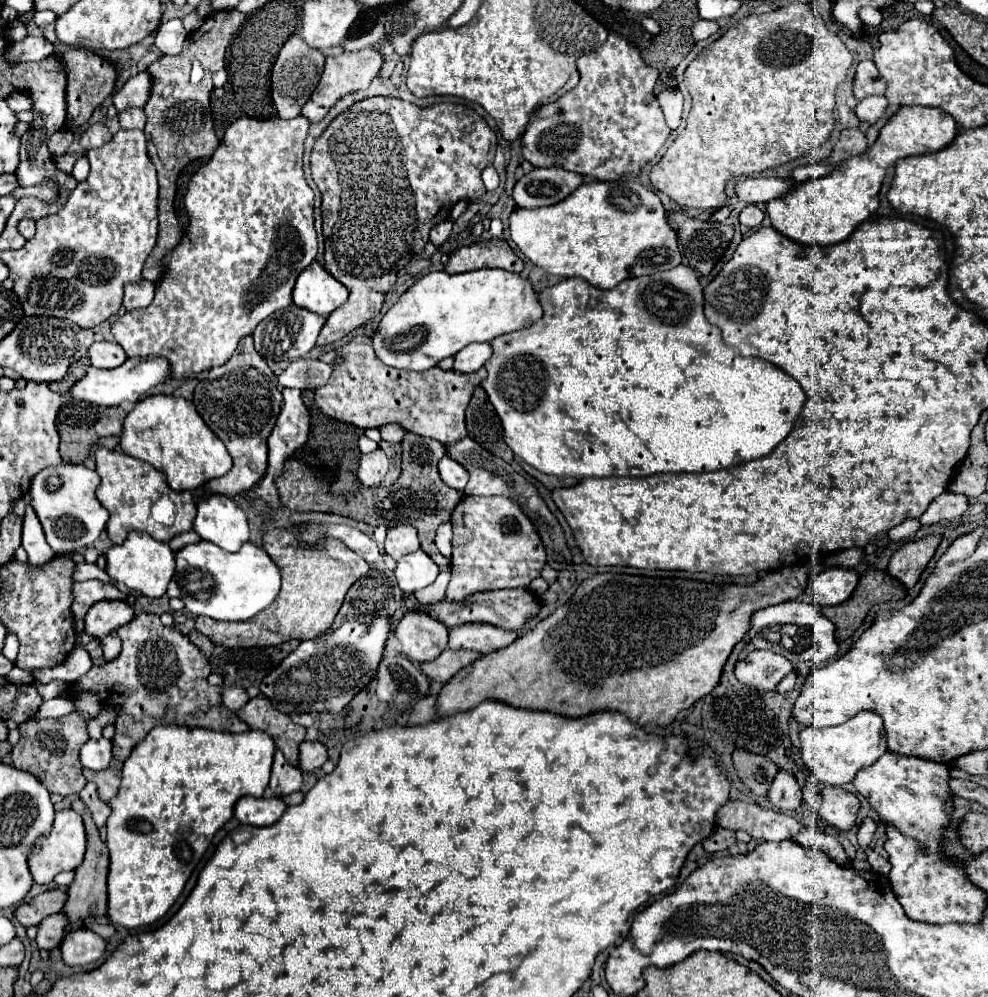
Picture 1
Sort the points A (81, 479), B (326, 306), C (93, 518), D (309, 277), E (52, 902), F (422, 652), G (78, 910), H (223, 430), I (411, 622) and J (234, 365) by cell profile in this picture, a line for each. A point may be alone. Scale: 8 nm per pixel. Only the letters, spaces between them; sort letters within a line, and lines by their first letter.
A C
B D
E
F I
G
H J

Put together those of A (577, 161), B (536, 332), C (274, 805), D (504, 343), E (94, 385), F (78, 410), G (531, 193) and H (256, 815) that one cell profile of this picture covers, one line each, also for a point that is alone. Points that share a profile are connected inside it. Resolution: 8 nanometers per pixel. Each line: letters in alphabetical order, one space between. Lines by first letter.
A
B D
C H
E
F
G

